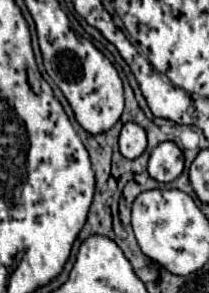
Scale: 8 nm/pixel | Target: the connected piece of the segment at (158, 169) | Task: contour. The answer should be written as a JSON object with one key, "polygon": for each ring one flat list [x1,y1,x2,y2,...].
{"polygon":[[161,142,149,158,149,176,157,182,173,182,183,172,183,154,173,142]]}

